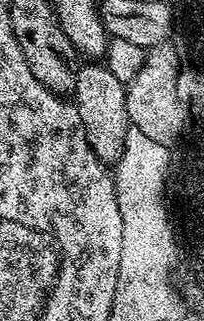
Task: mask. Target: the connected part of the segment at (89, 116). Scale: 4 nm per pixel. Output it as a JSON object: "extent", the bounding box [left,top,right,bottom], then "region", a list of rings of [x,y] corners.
{"extent":[71,65,131,164],"region":[[[85,65],[78,69],[71,98],[79,112],[79,120],[83,120],[83,132],[87,132],[87,144],[91,144],[95,156],[99,156],[99,160],[106,164],[116,164],[125,147],[127,132],[131,129],[125,95],[127,86],[105,65]]]}

